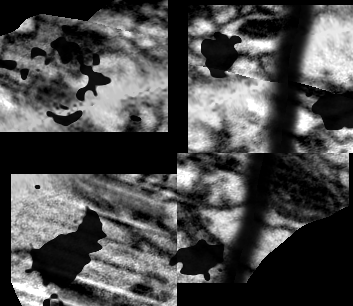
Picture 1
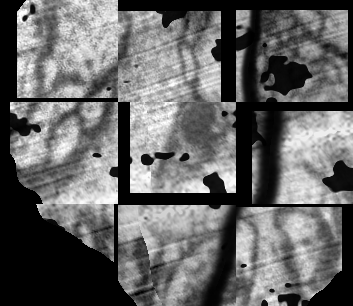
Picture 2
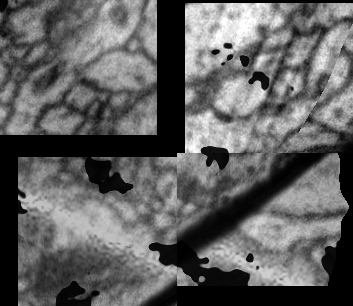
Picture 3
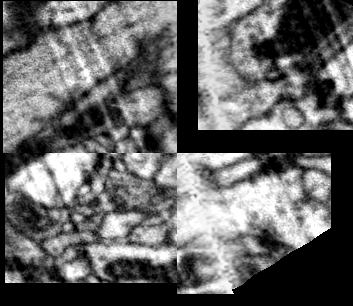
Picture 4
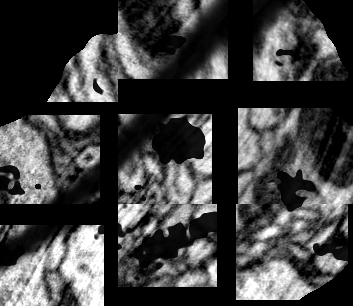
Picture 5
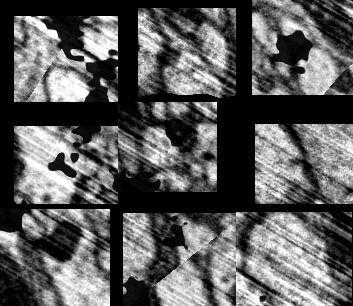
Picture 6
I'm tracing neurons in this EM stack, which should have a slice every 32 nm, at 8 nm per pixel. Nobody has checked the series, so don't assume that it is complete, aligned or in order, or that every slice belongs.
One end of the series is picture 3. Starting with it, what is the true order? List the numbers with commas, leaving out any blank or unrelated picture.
3, 1, 4, 6, 5, 2

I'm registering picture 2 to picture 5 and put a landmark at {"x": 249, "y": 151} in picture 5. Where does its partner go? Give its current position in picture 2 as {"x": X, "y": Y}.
{"x": 311, "y": 189}

